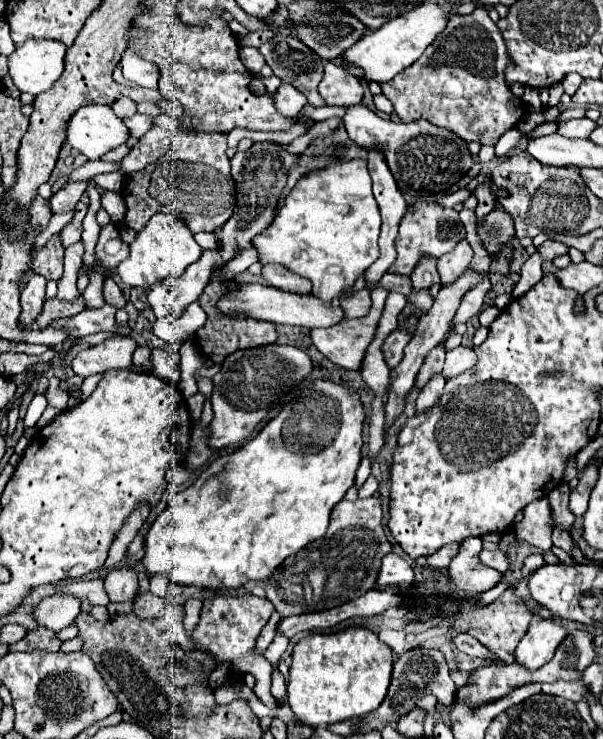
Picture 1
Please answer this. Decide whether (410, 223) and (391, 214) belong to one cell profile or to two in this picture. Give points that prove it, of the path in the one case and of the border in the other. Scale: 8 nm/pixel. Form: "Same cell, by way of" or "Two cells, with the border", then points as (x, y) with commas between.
Two cells, with the border (388, 272), (389, 268), (393, 265), (393, 262), (396, 258), (395, 240), (397, 239), (401, 218), (403, 217), (403, 214), (405, 214), (407, 200)

